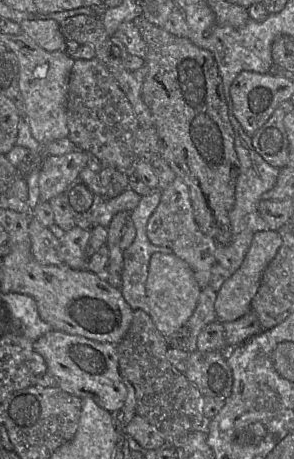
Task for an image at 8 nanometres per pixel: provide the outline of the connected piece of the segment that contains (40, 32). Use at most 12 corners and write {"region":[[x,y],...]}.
{"region":[[53,19],[23,20],[21,32],[46,51],[64,51],[66,39]]}

